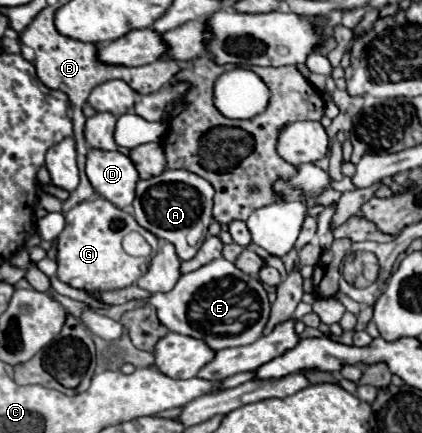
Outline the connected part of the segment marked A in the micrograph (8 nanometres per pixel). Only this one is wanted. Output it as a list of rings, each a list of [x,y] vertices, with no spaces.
[[[167,168],[163,174],[153,176],[151,180],[139,180],[137,196],[133,200],[133,216],[143,228],[153,232],[157,238],[171,242],[181,260],[191,260],[205,242],[209,224],[213,220],[213,194],[213,186],[201,176],[195,176],[193,172],[181,168]]]

